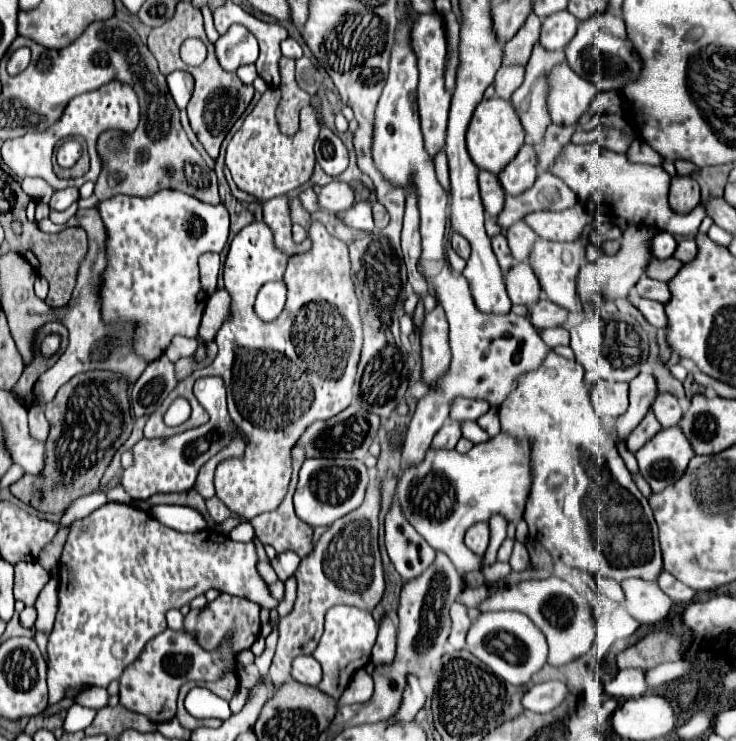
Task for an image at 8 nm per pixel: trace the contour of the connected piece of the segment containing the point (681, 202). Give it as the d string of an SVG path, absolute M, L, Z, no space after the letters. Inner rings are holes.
M675 175L671 179L671 187L669 187L669 205L671 205L671 209L675 209L677 213L687 213L699 201L701 201L699 185L693 177Z

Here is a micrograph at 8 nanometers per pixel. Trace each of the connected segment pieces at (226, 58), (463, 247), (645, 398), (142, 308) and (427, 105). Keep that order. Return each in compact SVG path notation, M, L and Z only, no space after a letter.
M233 25L225 35L221 35L215 43L215 51L219 63L227 71L235 71L239 65L245 63L255 63L259 55L255 37L243 25Z
M453 233L453 237L451 237L451 243L453 243L453 251L455 251L459 257L463 257L463 259L469 259L469 255L471 255L471 245L467 243L467 239L465 239L463 235L459 235L459 233Z
M639 375L629 383L629 409L623 417L613 419L609 433L615 431L617 437L627 439L631 429L639 425L639 421L645 417L645 413L651 409L653 401L657 397L657 379L653 375Z
M159 191L153 197L115 195L99 205L103 223L107 227L107 255L109 267L103 277L103 319L105 321L137 321L135 349L147 361L157 359L173 335L195 337L201 313L207 301L199 281L197 259L207 251L223 251L229 237L229 213L225 205L209 205L179 191Z
M419 15L415 23L415 37L413 49L419 59L419 87L417 87L417 101L419 101L419 115L421 115L421 129L425 139L425 151L435 161L435 155L445 149L445 131L447 131L447 113L451 93L445 91L443 81L443 67L445 67L445 23L435 15Z

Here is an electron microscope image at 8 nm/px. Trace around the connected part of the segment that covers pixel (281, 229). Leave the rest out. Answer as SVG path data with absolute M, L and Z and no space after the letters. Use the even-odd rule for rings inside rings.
M287 195L275 197L263 205L263 221L271 227L271 231L275 235L275 243L281 251L294 255L311 249L310 240L296 244L291 239L291 207L289 207Z

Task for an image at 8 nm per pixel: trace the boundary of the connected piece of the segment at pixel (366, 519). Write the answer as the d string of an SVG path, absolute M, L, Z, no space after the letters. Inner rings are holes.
M373 481L367 489L363 505L351 511L347 517L335 521L329 531L321 535L311 557L303 559L295 571L297 579L297 601L293 611L279 623L279 643L269 669L269 679L273 683L273 693L289 681L289 669L295 657L313 655L317 643L323 635L323 617L333 605L355 605L359 609L371 611L383 595L383 565L377 547L377 529L379 529L379 485ZM339 563L339 573L337 573ZM339 579L339 581L337 581Z

